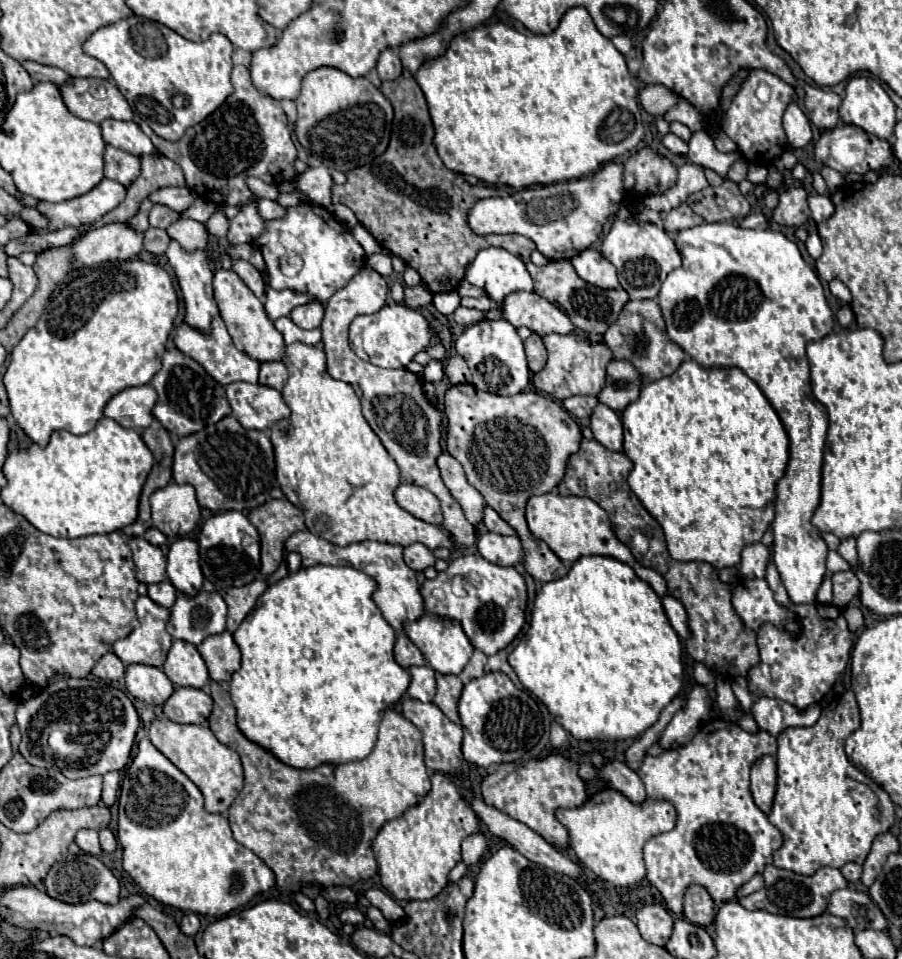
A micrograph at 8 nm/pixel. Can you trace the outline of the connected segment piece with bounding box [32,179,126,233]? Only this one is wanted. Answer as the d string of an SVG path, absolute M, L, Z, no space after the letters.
M102 179L94 189L90 189L88 193L84 193L80 197L74 197L74 199L68 199L62 203L40 201L38 213L48 217L48 225L32 227L32 231L34 233L50 233L50 231L64 229L68 225L96 223L108 211L116 209L124 201L124 197L126 197L124 185L110 181L110 179Z

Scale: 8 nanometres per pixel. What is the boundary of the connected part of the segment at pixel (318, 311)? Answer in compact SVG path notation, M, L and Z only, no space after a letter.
M312 301L312 303L306 303L306 305L294 307L294 309L290 311L290 319L292 319L300 329L306 329L306 331L320 327L322 317L324 317L324 307L322 307L318 301Z

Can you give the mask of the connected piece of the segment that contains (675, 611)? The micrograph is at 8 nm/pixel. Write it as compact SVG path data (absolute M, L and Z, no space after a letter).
M666 593L666 597L662 597L662 605L664 605L666 615L668 615L668 619L670 619L672 627L676 629L676 633L678 633L684 641L686 641L686 639L690 639L688 617L686 617L686 609L684 609L684 605L682 605L678 599L670 597L668 593Z

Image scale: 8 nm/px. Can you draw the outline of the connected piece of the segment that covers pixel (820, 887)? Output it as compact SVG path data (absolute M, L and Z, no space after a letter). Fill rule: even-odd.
M766 865L762 875L764 875L764 887L760 891L754 891L752 895L740 899L738 903L744 909L764 909L768 913L788 915L788 917L816 917L816 915L826 913L826 901L830 899L830 893L850 885L842 877L840 869L834 869L834 867L822 867L814 875L806 877L806 875L778 869L774 865Z

